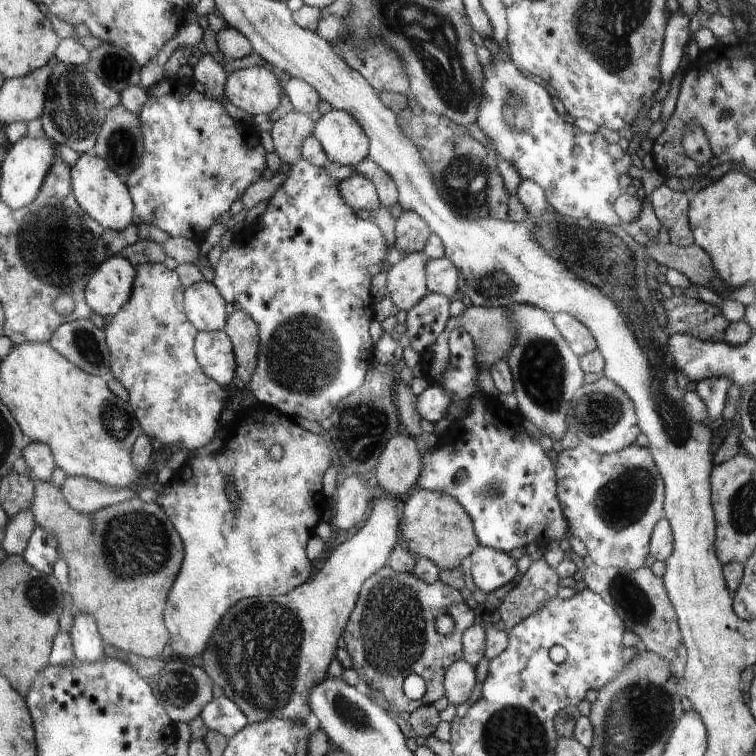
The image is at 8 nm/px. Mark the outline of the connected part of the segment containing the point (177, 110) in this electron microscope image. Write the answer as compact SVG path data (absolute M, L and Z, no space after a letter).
M166 76L146 92L148 100L138 114L144 154L140 166L126 180L130 184L130 194L133 194L141 222L157 226L170 237L196 240L196 236L210 230L218 218L230 210L232 202L236 202L262 174L266 168L264 148L256 130L252 131L252 136L246 134L246 130L242 132L242 126L226 114L218 100L204 96L204 92L198 94L196 87L186 86L177 76Z

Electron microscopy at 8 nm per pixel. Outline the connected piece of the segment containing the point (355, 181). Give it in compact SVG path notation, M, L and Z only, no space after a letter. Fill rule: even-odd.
M354 172L339 182L338 192L354 210L368 210L373 214L381 206L374 184L362 173Z

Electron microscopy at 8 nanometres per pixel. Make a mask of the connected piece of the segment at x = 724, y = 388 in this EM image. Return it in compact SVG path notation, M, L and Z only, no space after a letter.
M710 378L710 380L700 380L697 383L695 391L706 404L706 412L708 412L705 420L707 425L718 425L721 422L728 390L732 384L735 383L728 378Z

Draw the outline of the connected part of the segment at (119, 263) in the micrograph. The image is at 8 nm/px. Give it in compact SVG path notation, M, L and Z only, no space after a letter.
M121 254L110 257L110 262L106 262L106 266L102 266L102 270L94 273L94 282L90 282L90 286L86 286L86 302L90 302L90 306L94 306L94 312L108 318L116 315L130 300L132 287L136 278L136 267L132 266L126 258Z

